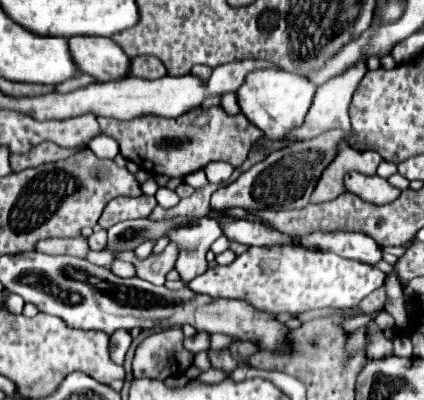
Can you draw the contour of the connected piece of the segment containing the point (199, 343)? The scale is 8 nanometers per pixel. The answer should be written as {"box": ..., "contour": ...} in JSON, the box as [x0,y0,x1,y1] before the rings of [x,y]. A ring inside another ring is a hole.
{"box":[184,332,209,354],"contour":[[[197,332],[193,337],[184,340],[184,347],[194,354],[201,352],[201,350],[209,350],[209,334]]]}

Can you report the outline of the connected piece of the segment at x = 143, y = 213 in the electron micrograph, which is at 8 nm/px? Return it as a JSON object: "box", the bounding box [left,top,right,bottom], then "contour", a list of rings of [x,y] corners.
{"box":[99,196,157,230],"contour":[[[119,196],[117,200],[113,200],[105,206],[105,212],[99,218],[99,226],[107,230],[113,224],[123,222],[123,220],[147,218],[155,206],[157,206],[155,196],[137,196],[137,198]]]}

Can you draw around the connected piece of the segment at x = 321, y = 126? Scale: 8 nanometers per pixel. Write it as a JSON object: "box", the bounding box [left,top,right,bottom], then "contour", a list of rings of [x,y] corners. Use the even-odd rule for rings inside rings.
{"box":[289,60,367,140],"contour":[[[365,60],[349,68],[349,72],[343,72],[341,76],[327,80],[317,88],[317,94],[313,98],[311,110],[305,118],[303,128],[297,128],[289,140],[305,140],[315,138],[327,130],[339,128],[345,132],[345,136],[351,138],[351,122],[347,118],[349,100],[361,82],[361,76],[367,72]]]}

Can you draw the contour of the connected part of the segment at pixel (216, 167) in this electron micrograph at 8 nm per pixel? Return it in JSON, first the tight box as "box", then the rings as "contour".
{"box":[205,162,233,182],"contour":[[[211,162],[205,166],[205,172],[207,172],[209,182],[225,182],[231,176],[233,166],[225,162]]]}

